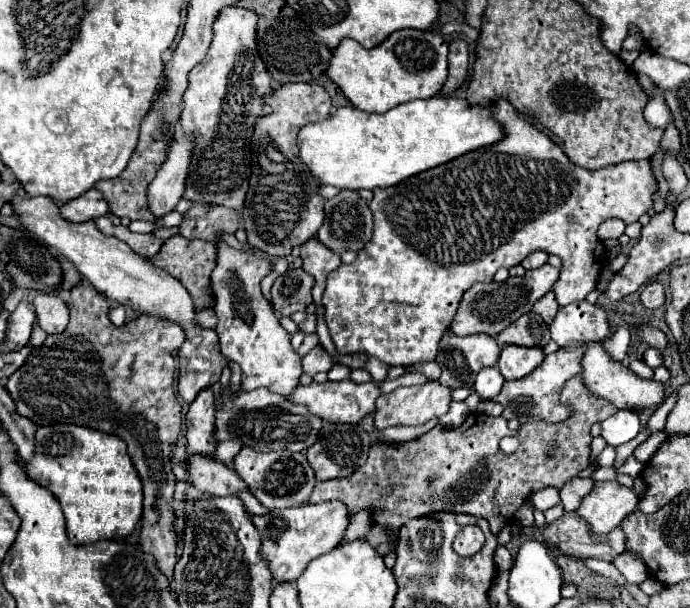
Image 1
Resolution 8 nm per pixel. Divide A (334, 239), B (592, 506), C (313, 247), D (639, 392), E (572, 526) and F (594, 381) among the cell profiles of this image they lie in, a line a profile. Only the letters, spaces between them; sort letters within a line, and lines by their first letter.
A
B
C
D F
E

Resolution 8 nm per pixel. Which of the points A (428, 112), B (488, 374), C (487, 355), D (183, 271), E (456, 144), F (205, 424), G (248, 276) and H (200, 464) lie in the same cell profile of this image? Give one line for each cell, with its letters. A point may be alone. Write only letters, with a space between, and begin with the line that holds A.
A E
B
C
D
F
G
H

